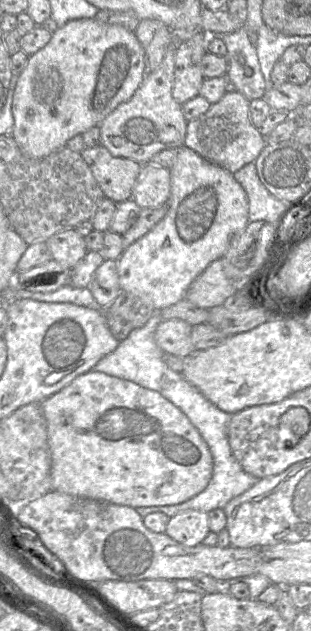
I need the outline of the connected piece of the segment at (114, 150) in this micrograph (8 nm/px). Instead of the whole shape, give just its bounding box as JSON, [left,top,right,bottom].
[98,39,188,165]

